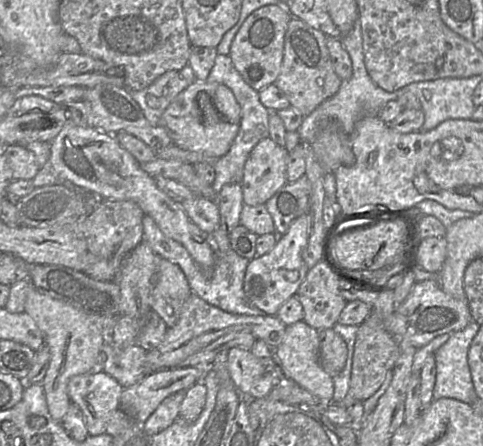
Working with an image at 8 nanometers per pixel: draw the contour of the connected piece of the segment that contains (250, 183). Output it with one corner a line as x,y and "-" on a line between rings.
269,137
255,145
243,171
241,186
244,204
265,204
287,183
288,154
284,146
278,145

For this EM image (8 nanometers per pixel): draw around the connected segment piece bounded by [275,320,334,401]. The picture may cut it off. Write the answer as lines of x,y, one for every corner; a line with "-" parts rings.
303,321
288,325
281,344
275,349
276,356
281,361
288,377
322,401
332,401
334,394
334,380
321,367
319,361
318,330

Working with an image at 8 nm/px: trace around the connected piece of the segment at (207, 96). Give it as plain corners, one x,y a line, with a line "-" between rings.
194,81
169,104
162,116
162,125
178,147
202,152
212,157
225,155
238,134
241,107
233,92
225,85

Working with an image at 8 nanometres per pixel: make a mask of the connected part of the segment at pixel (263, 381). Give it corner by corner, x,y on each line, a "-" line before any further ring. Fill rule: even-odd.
229,349
227,365
235,387
245,395
264,398
276,385
270,367
261,363
250,350

